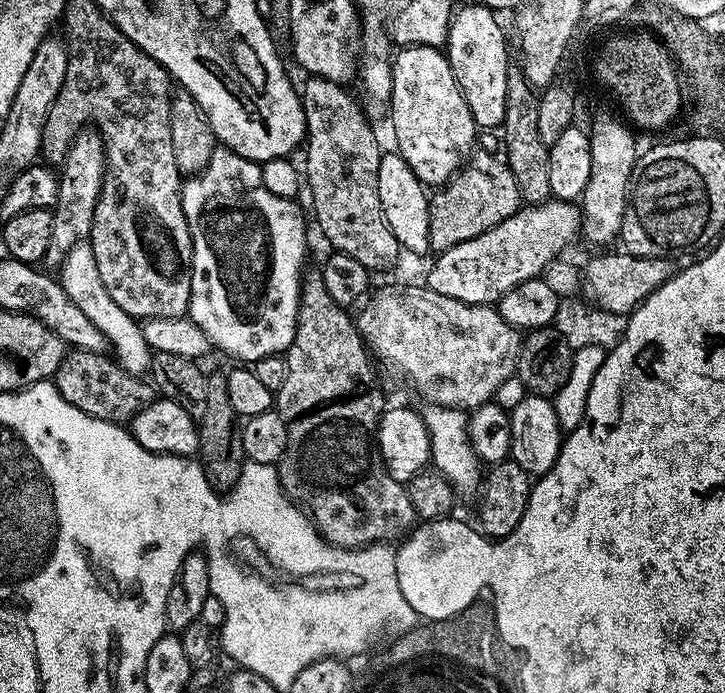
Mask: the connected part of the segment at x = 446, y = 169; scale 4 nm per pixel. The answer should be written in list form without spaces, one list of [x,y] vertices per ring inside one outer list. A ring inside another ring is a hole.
[[[412,44],[409,48],[400,48],[396,57],[391,57],[392,65],[392,132],[396,135],[395,151],[409,164],[425,186],[442,186],[455,172],[464,167],[469,156],[477,147],[478,129],[466,106],[466,98],[450,70],[447,55],[434,46]]]

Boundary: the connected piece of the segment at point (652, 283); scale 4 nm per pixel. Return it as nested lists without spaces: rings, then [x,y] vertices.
[[[617,250],[596,256],[582,268],[582,282],[587,299],[604,311],[630,314],[654,290],[661,288],[674,274],[673,261],[662,257],[636,257]]]

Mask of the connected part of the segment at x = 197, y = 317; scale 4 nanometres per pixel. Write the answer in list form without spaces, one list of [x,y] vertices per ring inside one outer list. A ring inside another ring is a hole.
[[[218,146],[212,151],[210,162],[195,176],[189,176],[183,181],[180,189],[180,201],[184,217],[190,230],[192,239],[192,277],[190,278],[190,302],[188,303],[187,319],[193,320],[200,327],[202,334],[206,334],[209,345],[213,349],[221,348],[228,356],[233,356],[236,362],[255,362],[258,358],[278,356],[287,353],[294,342],[296,333],[296,319],[300,305],[300,282],[305,271],[304,255],[308,252],[308,228],[304,225],[304,212],[299,208],[296,200],[278,198],[278,194],[270,194],[262,182],[262,170],[255,160],[242,158],[229,148]]]

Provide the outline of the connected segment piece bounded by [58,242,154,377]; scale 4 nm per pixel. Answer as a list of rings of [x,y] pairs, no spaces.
[[[81,242],[72,247],[58,269],[58,279],[78,310],[82,310],[82,314],[86,314],[86,318],[90,318],[90,322],[94,322],[94,326],[102,330],[116,363],[132,376],[143,377],[152,367],[154,353],[146,342],[141,325],[133,316],[126,314],[126,310],[122,310],[122,306],[118,306],[118,302],[110,298],[110,294],[106,294],[106,286],[102,286],[102,277],[98,275],[98,262],[94,262],[91,243]]]

